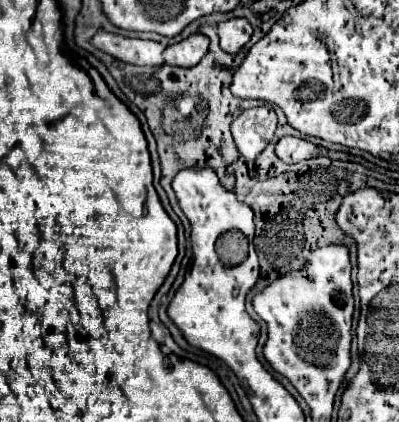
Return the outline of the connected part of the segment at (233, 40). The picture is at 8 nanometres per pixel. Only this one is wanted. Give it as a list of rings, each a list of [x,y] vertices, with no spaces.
[[[229,19],[219,23],[217,27],[219,31],[219,39],[221,39],[221,47],[227,53],[237,53],[249,39],[251,39],[251,23],[247,19]]]

